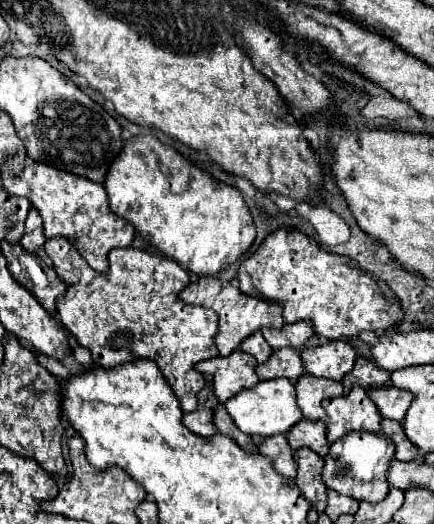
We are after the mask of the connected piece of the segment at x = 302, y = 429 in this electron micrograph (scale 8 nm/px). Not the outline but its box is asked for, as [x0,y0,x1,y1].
[287,419,329,457]

